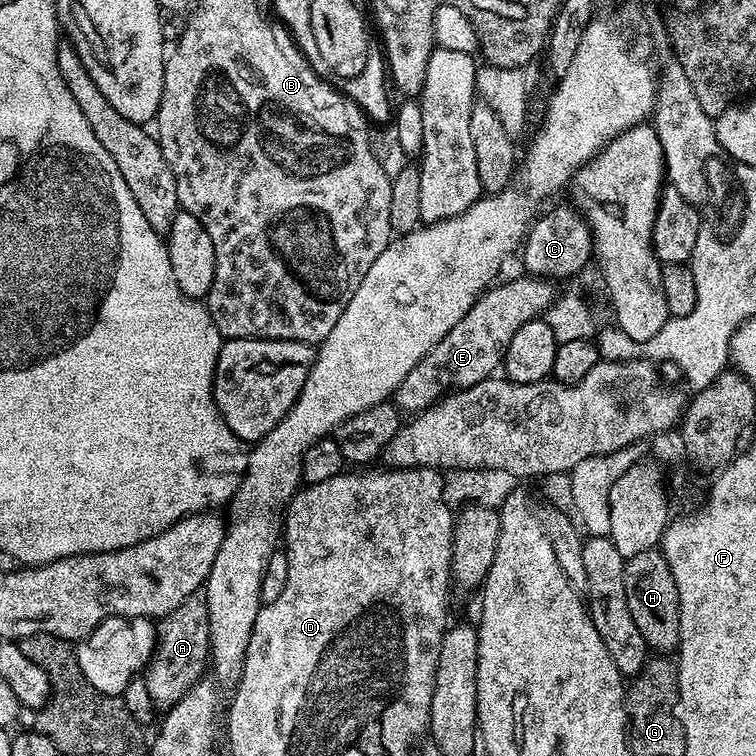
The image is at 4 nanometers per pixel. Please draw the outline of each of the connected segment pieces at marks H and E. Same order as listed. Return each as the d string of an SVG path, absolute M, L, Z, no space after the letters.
M654 547L650 550L642 550L642 554L634 554L633 556L627 557L624 562L624 581L626 582L626 602L630 602L630 615L634 617L634 622L638 626L642 638L646 638L649 649L656 654L675 653L680 646L680 607L678 606L678 586L674 586L674 574L670 574L670 566L666 562L664 553L660 551L659 547Z
M520 274L517 280L499 284L483 292L478 302L466 310L466 318L462 318L462 322L458 322L458 326L454 326L454 330L450 330L450 334L446 334L438 346L430 349L426 358L422 358L422 362L418 362L418 366L414 366L406 378L402 378L394 393L394 403L401 413L423 412L445 394L453 390L467 390L489 379L495 373L492 371L495 368L497 371L503 365L510 338L514 338L514 334L518 334L526 322L543 317L553 304L553 281Z

